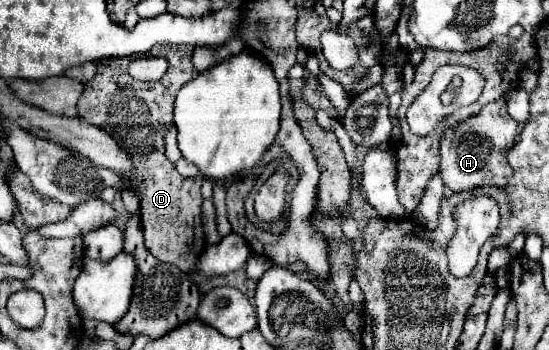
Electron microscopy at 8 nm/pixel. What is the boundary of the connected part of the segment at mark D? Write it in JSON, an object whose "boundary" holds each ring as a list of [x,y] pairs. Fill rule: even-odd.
{"boundary":[[[178,47],[178,51],[162,49],[160,53],[168,59],[168,71],[156,83],[140,83],[128,77],[124,69],[128,69],[132,57],[98,61],[98,75],[84,83],[84,93],[78,101],[78,115],[86,121],[92,121],[94,125],[100,125],[112,135],[122,133],[122,137],[114,139],[118,139],[118,143],[122,143],[122,147],[126,147],[134,159],[134,175],[124,177],[134,181],[132,191],[136,191],[140,197],[140,219],[146,249],[156,259],[176,265],[180,271],[188,273],[204,249],[204,231],[200,221],[202,181],[186,179],[174,169],[174,163],[170,163],[164,155],[164,135],[172,125],[172,107],[176,93],[184,83],[194,79],[198,71],[192,65],[192,55],[182,47]]]}

